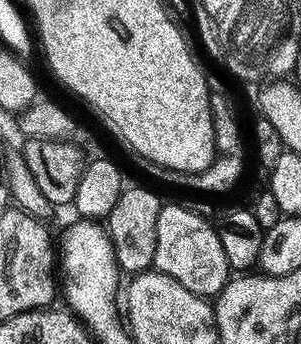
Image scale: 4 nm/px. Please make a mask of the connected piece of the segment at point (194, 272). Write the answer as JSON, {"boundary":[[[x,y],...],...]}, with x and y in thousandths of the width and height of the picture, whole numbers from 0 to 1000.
{"boundary":[[[565,587],[542,590],[532,634],[518,634],[512,779],[558,797],[558,808],[585,808],[598,831],[674,866],[721,863],[771,802],[757,750],[744,750],[744,715],[731,715],[721,660],[701,642],[694,651],[664,619]]]}

